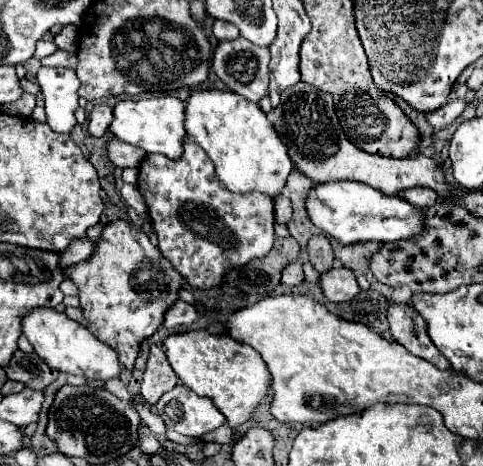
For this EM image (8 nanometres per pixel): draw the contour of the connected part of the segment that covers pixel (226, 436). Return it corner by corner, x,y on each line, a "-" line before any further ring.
225,423
225,425
221,425
219,429
209,431
209,433
207,433
207,435
203,435
201,439
203,439
203,441
217,441
217,443
221,443
221,445
223,445
223,443
233,443
233,435
235,435
235,433
233,433
233,429

